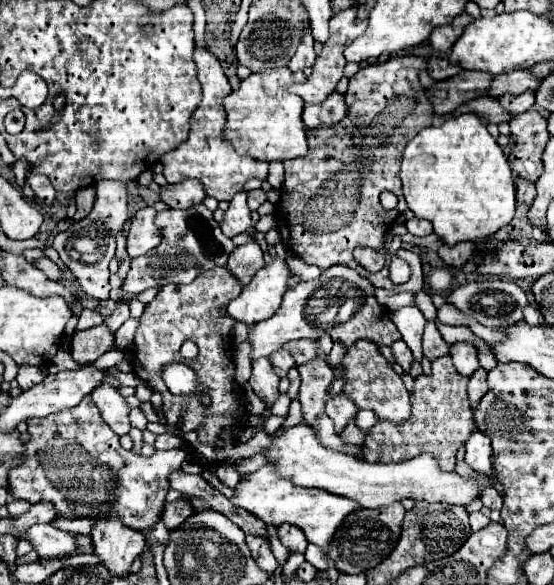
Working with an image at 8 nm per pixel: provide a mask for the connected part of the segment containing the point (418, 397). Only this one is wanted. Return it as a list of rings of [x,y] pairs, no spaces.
[[[442,355],[432,361],[432,373],[420,375],[414,381],[414,391],[410,395],[412,415],[402,423],[378,421],[368,429],[366,449],[362,451],[368,463],[400,463],[422,453],[430,453],[442,471],[454,471],[456,451],[464,445],[468,435],[474,431],[472,407],[468,401],[468,377],[460,375],[452,363],[450,355]]]

